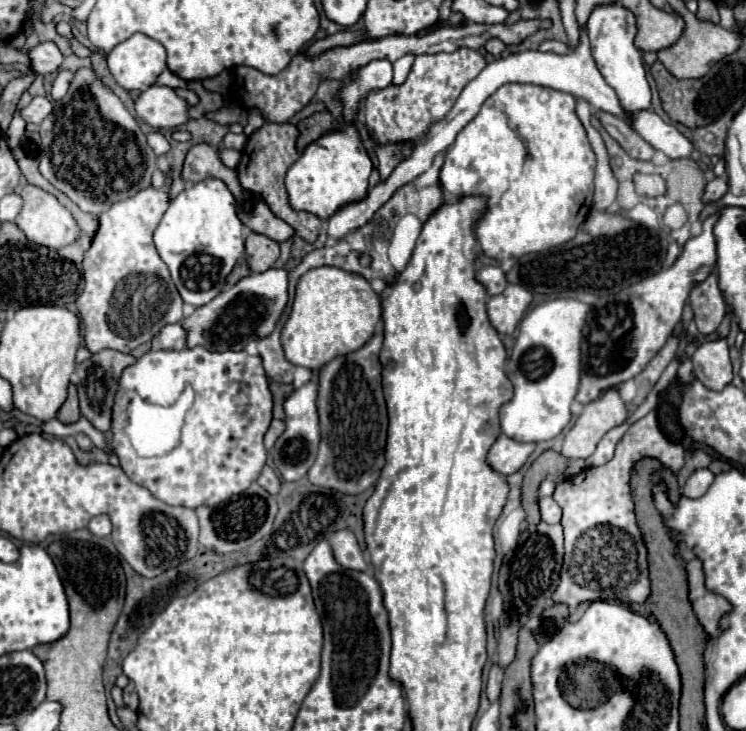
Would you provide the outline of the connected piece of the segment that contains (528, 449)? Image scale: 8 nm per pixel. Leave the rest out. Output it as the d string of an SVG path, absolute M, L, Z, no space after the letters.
M499 435L493 447L489 449L487 461L497 473L511 475L523 467L523 463L533 453L533 449L535 449L535 443L511 441L507 435Z

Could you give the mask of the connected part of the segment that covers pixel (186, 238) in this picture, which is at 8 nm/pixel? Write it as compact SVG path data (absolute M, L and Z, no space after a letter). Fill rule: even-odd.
M209 177L205 181L199 181L189 185L187 189L183 189L175 199L171 199L169 209L165 211L161 223L155 229L153 235L155 247L159 257L165 261L165 265L171 271L171 279L175 281L175 287L179 289L181 297L185 303L189 305L205 305L207 301L211 301L225 285L225 277L229 275L229 271L233 269L233 265L237 263L241 251L243 251L243 223L237 217L237 209L235 209L235 197L229 191L229 187L215 177ZM199 253L209 253L213 257L219 259L221 263L221 285L215 285L207 291L189 291L185 285L181 285L179 279L179 267L183 265L183 261L189 255L199 255Z

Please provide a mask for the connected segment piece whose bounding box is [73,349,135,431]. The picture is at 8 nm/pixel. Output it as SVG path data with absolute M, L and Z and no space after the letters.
M105 349L103 353L95 353L91 355L91 359L83 361L81 365L77 365L75 369L75 385L79 391L79 399L81 399L81 413L101 431L109 431L111 429L111 413L113 413L113 403L115 403L115 395L119 389L119 379L121 373L135 365L135 357L133 355L125 355L119 351L111 351Z

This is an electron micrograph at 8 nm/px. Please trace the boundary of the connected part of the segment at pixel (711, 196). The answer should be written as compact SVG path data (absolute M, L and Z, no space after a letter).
M713 177L709 183L707 183L707 189L705 189L705 201L717 201L721 199L723 195L727 193L727 181L723 177Z

